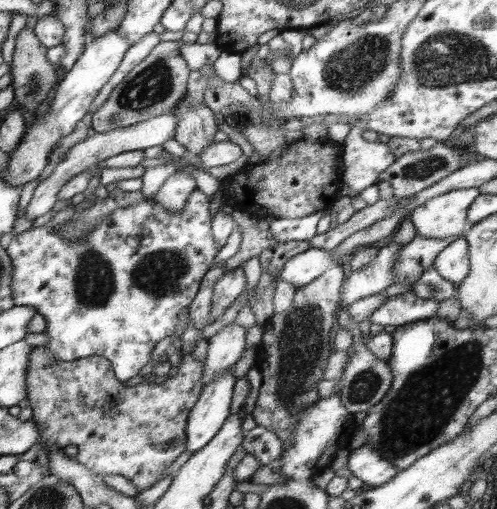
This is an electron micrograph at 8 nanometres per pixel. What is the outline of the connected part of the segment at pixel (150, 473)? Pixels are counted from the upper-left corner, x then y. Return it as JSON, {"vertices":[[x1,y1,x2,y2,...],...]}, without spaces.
{"vertices":[[44,346,33,347,26,373,26,394,28,396,28,401,30,401,29,406,33,410,32,420,41,434,41,440,45,440,45,442,55,444,56,446,65,447,72,444,77,447,76,462,86,466,86,468,91,470,94,474,100,475,101,477,108,476,108,474,120,474,120,476,124,476,124,478,130,480,138,490,146,490,162,479,166,475,165,472,167,472,167,468,172,462,176,462,176,460,180,458,180,454,187,450,185,428,189,412,198,401,203,390,203,363,202,361,198,361,192,354,188,354,188,356,183,355,180,366,178,367,178,374,176,374,174,378,168,378,164,380,164,382,160,382,160,384,155,384,154,382,140,382,138,379,124,386,124,383,120,383,118,379,116,379,116,376,113,375,111,363,103,356,89,356,83,359,63,361,57,359,50,351,47,351,47,348]]}

